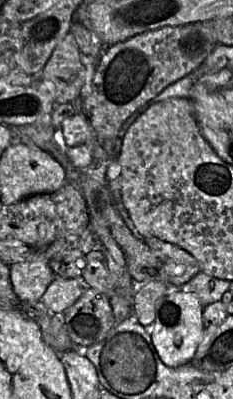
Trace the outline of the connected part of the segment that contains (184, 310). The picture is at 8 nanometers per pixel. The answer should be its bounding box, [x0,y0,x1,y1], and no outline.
[150,287,205,368]

